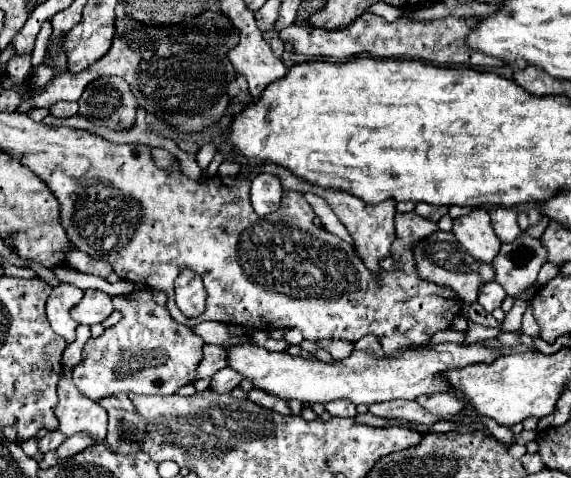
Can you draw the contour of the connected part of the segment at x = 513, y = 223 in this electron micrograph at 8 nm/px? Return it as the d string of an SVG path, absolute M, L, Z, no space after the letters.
M493 208L489 214L491 214L493 230L495 230L497 238L503 244L513 242L521 234L521 230L517 226L517 212L515 210L509 210L509 208Z

